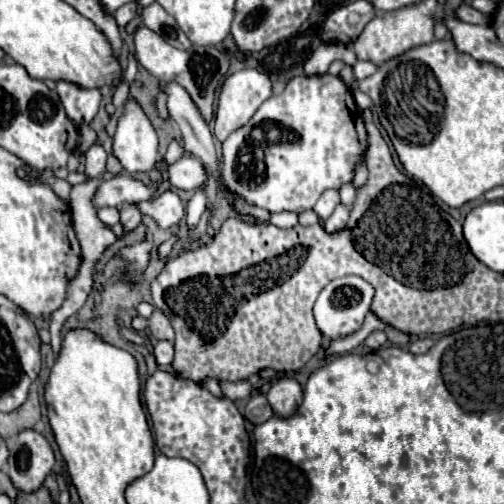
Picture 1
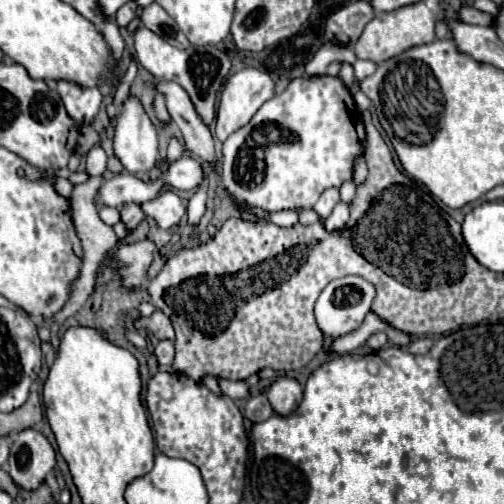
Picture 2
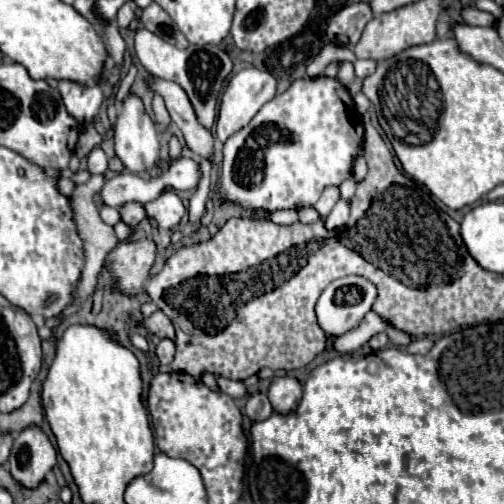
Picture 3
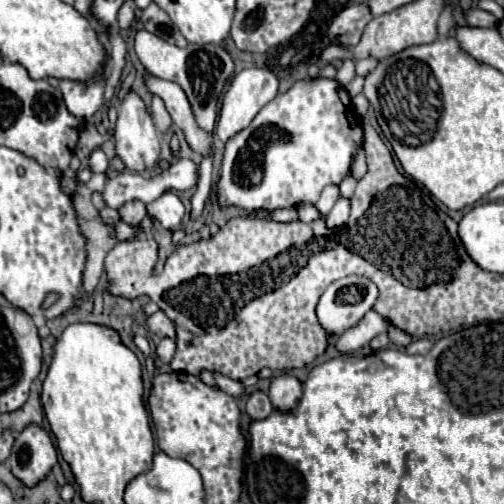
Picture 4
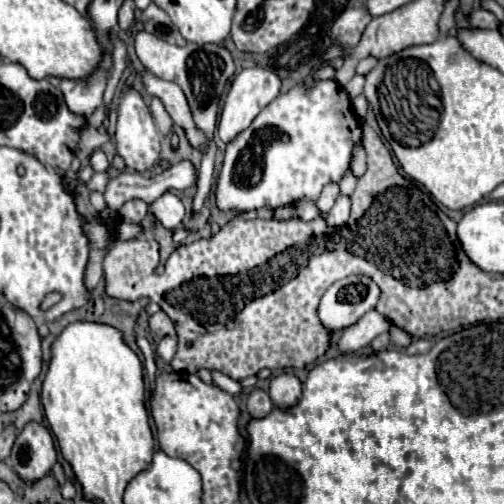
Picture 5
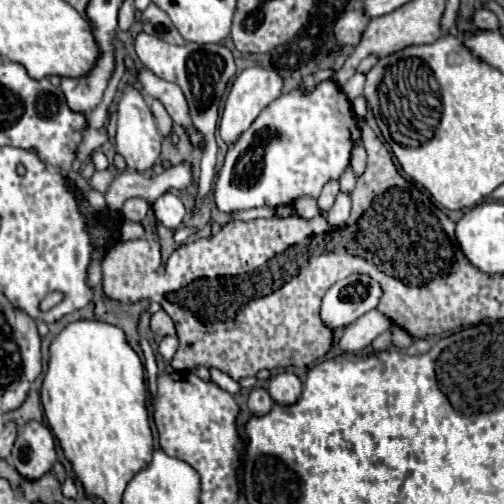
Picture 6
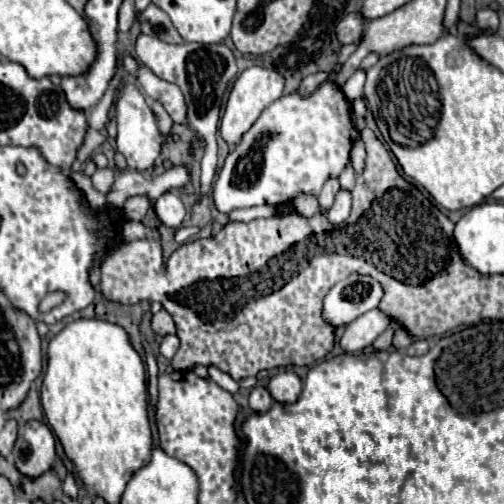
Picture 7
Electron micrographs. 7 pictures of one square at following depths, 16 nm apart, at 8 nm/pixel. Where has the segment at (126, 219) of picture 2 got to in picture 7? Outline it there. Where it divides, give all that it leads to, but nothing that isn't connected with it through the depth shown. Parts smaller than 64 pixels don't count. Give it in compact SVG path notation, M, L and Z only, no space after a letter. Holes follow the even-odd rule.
M134 196L134 198L128 198L128 200L126 200L122 212L124 212L124 216L128 216L130 220L142 220L142 218L146 216L144 206L148 206L148 204L150 204L148 198L144 198L144 196Z

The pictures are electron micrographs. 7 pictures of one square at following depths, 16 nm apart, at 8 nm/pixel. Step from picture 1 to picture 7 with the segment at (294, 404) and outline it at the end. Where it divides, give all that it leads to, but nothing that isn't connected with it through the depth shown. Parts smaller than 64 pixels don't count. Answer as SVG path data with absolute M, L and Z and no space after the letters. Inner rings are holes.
M280 370L276 372L272 378L270 378L270 384L268 384L268 390L272 394L272 398L276 402L292 402L300 396L300 390L302 390L302 380L298 378L296 372L292 370Z

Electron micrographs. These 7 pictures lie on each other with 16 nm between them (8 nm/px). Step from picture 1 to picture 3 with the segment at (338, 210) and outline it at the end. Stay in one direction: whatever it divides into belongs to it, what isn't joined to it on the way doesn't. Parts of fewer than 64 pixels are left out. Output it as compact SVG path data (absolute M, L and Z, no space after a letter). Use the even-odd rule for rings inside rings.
M340 198L324 222L330 230L334 230L334 228L342 228L348 222L348 216L350 216L350 202Z

